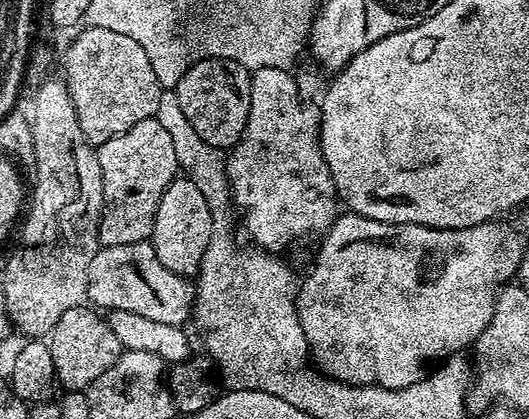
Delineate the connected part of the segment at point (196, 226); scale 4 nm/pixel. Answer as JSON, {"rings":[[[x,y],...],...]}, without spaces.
{"rings":[[[177,177],[162,193],[158,201],[158,213],[154,217],[154,229],[150,240],[158,261],[170,271],[192,277],[200,270],[202,253],[210,245],[212,232],[212,210],[206,205],[206,197],[194,185],[194,181]]]}

